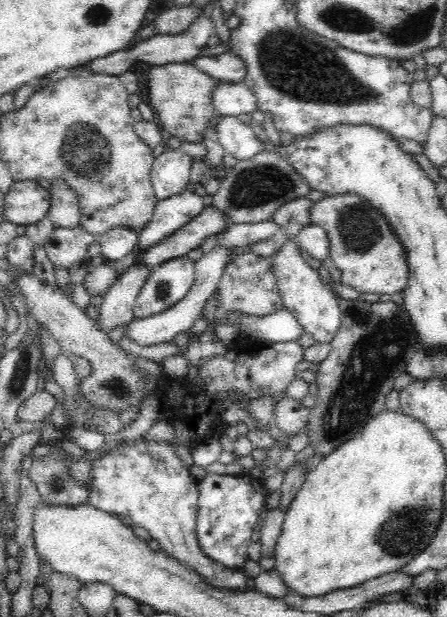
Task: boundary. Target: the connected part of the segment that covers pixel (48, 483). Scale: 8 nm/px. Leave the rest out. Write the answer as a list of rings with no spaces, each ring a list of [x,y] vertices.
[[[46,455],[29,469],[29,478],[40,490],[43,503],[66,504],[74,507],[77,504],[89,503],[88,490],[85,486],[76,485],[70,479],[68,471],[70,463],[60,463],[52,455]]]

